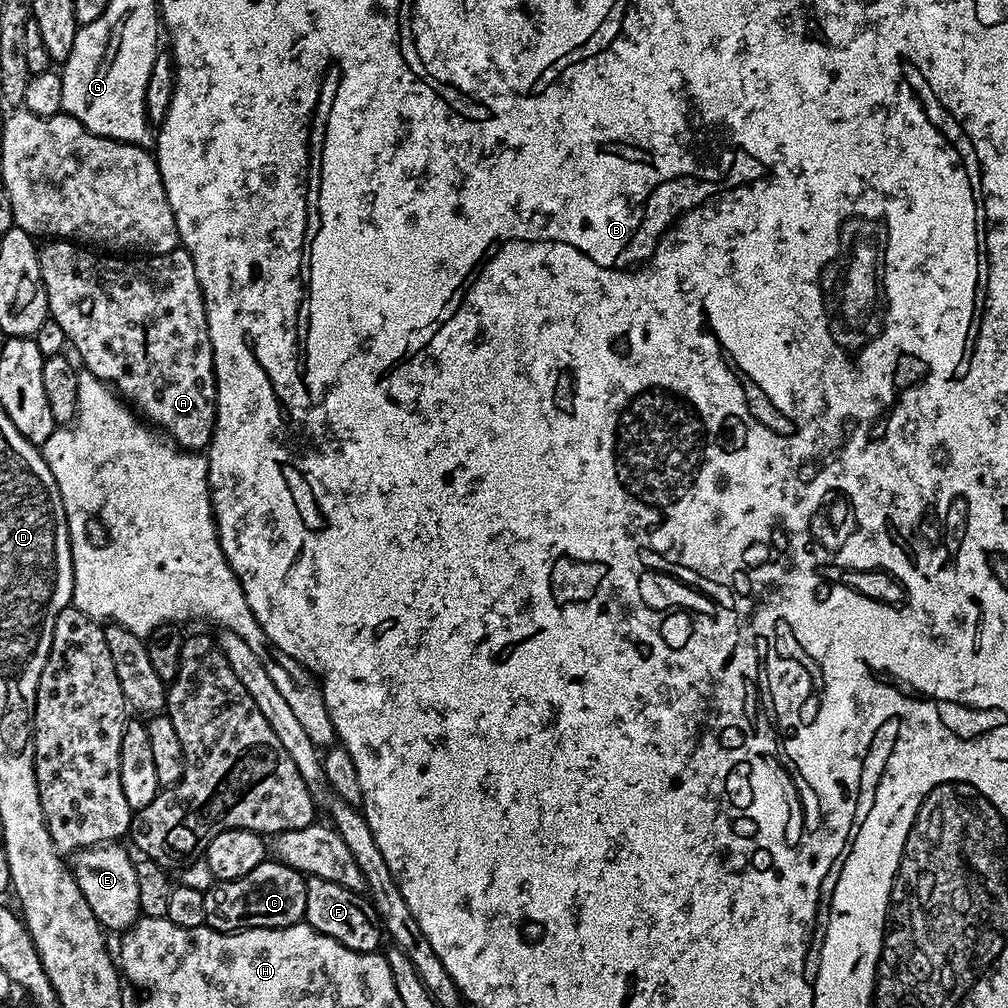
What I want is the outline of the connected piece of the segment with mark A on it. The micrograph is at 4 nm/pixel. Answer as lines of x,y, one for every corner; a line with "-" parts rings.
59,238
49,239
41,243
38,248
40,254
40,273
44,289
48,295
48,315
51,320
58,322
64,331
64,339
69,345
76,347
75,355
80,355
79,363
87,371
93,372
99,380
111,386
153,429
159,430
168,439
179,444
181,448
203,453
212,443
212,431
216,429
216,371
214,358
210,346
210,330
206,322
204,309
204,295
198,282
198,274
194,274
194,262
183,246
177,246
166,254
157,256
140,256
139,258
125,258
120,254
101,254
88,246

